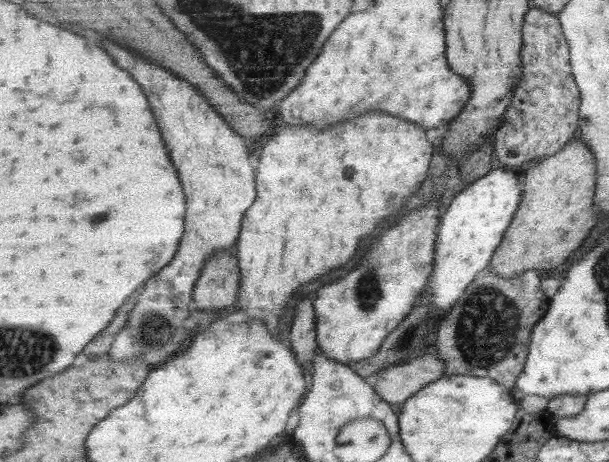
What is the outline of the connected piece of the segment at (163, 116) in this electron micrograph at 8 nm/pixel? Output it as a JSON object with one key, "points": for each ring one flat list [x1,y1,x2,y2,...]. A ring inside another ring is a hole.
{"points":[[109,38,104,40,104,46,116,58,118,66,128,68,142,82,150,106,154,106,154,116,162,126,162,136,166,138,188,202,185,236,176,257,146,282,142,296,134,302,136,306,130,312,128,326,118,334,110,352,114,360,132,362,144,358,150,368,156,368,174,356,188,338,184,322,190,316,193,292,207,260,214,252,235,250,234,242,241,236,245,214,257,200,256,164,250,158,245,137,231,127,191,82]]}

